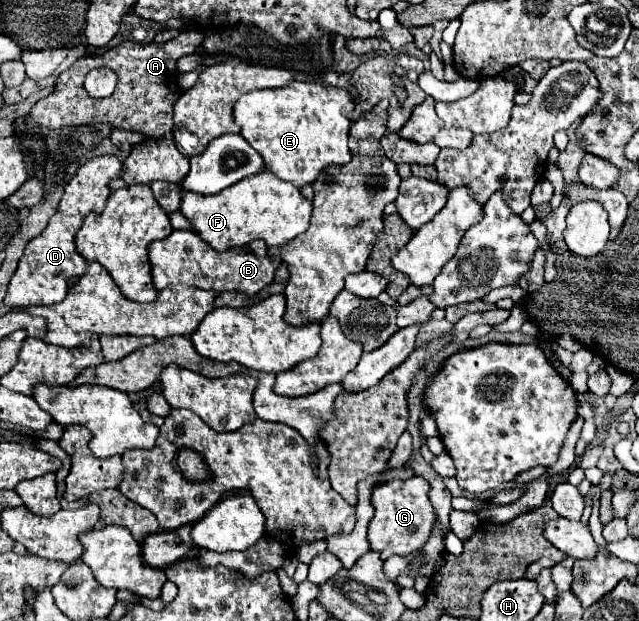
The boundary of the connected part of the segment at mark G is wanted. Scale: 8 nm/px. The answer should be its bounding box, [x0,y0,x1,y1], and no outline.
[368,475,436,559]

